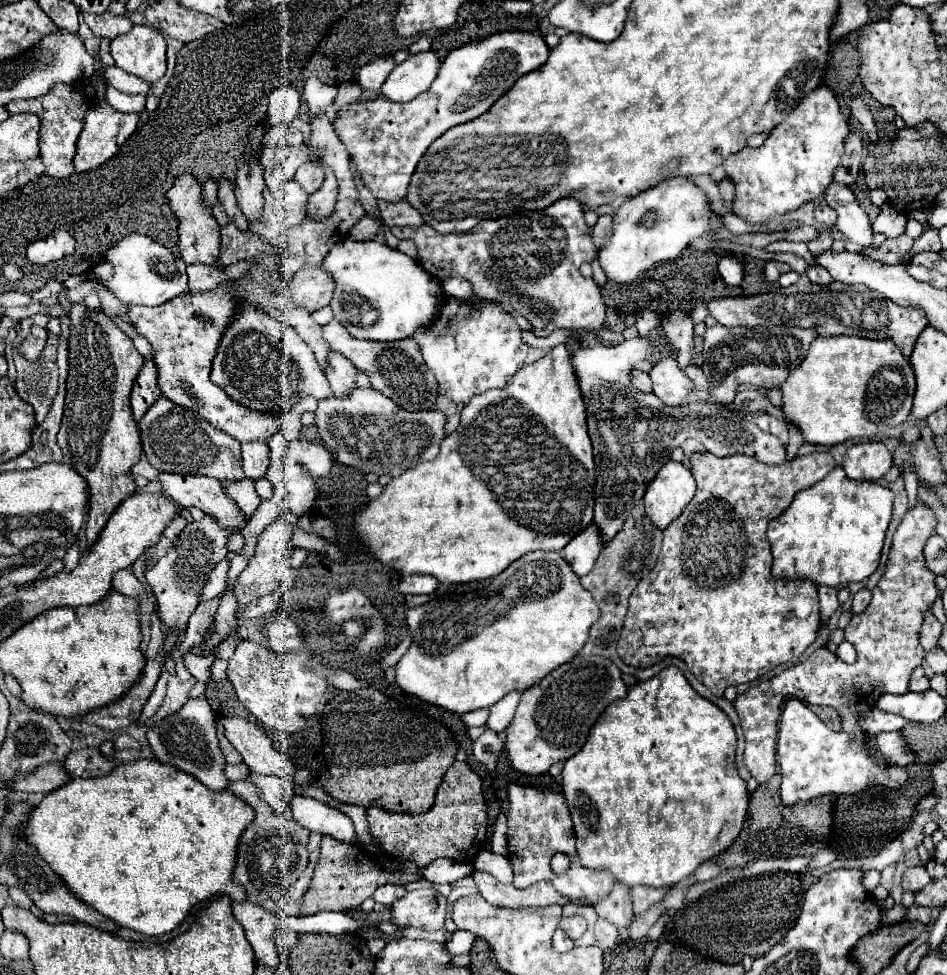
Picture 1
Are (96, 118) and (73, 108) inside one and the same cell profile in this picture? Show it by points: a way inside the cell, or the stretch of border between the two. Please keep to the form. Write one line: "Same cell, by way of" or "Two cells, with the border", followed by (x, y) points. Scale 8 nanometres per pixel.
Two cells, with the border (75, 173), (74, 158), (76, 157), (76, 144), (79, 142), (80, 134), (84, 131), (84, 118), (88, 110), (96, 106), (96, 102)

